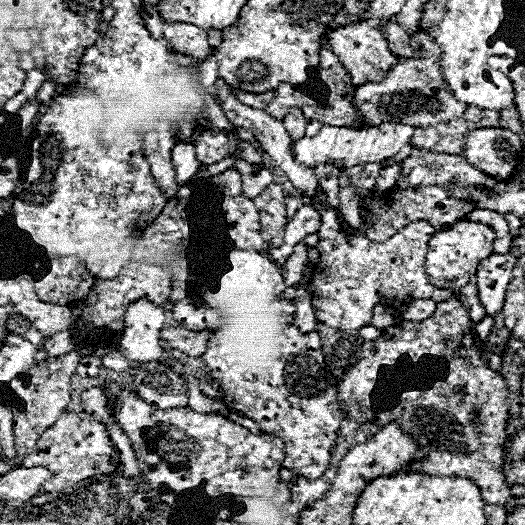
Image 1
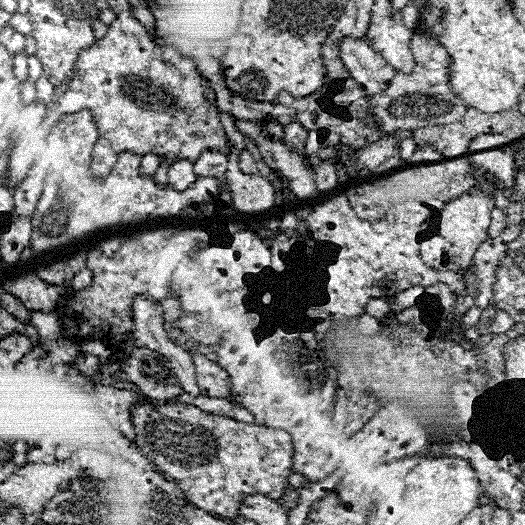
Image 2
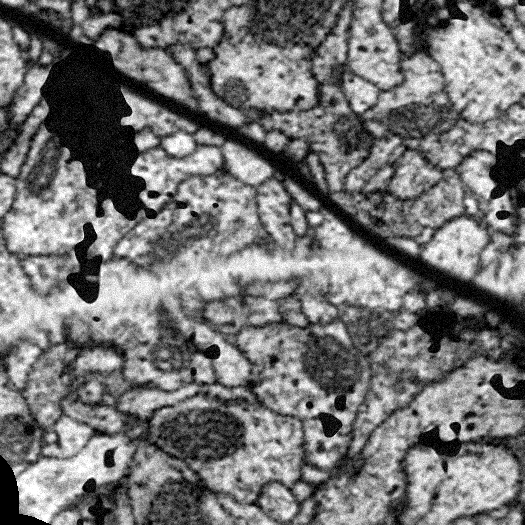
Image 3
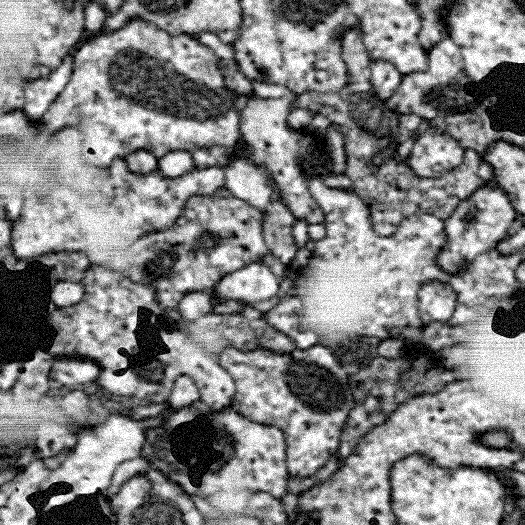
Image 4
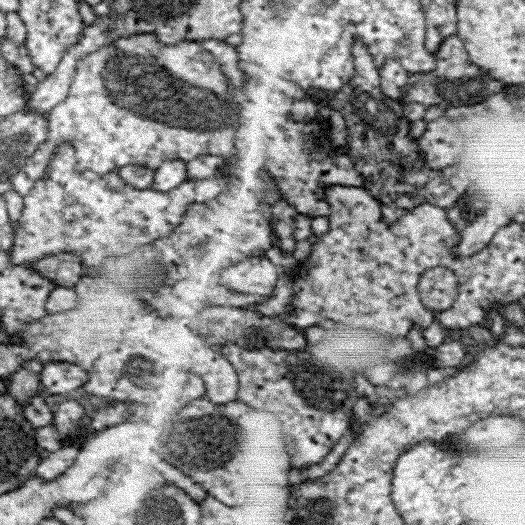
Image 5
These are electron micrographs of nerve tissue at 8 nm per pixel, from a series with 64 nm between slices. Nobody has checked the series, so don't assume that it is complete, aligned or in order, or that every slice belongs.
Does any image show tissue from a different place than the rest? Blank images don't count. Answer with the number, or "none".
none

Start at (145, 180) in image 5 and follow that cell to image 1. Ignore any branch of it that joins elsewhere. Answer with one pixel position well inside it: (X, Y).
(150, 142)

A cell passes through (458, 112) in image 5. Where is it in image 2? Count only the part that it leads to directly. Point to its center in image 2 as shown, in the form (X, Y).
(453, 139)

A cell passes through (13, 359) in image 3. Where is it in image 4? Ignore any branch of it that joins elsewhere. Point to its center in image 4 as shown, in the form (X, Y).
(9, 374)

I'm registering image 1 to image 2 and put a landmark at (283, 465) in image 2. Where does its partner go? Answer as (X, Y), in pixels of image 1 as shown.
(279, 465)

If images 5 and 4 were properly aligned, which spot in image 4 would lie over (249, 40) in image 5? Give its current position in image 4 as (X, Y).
(250, 33)

